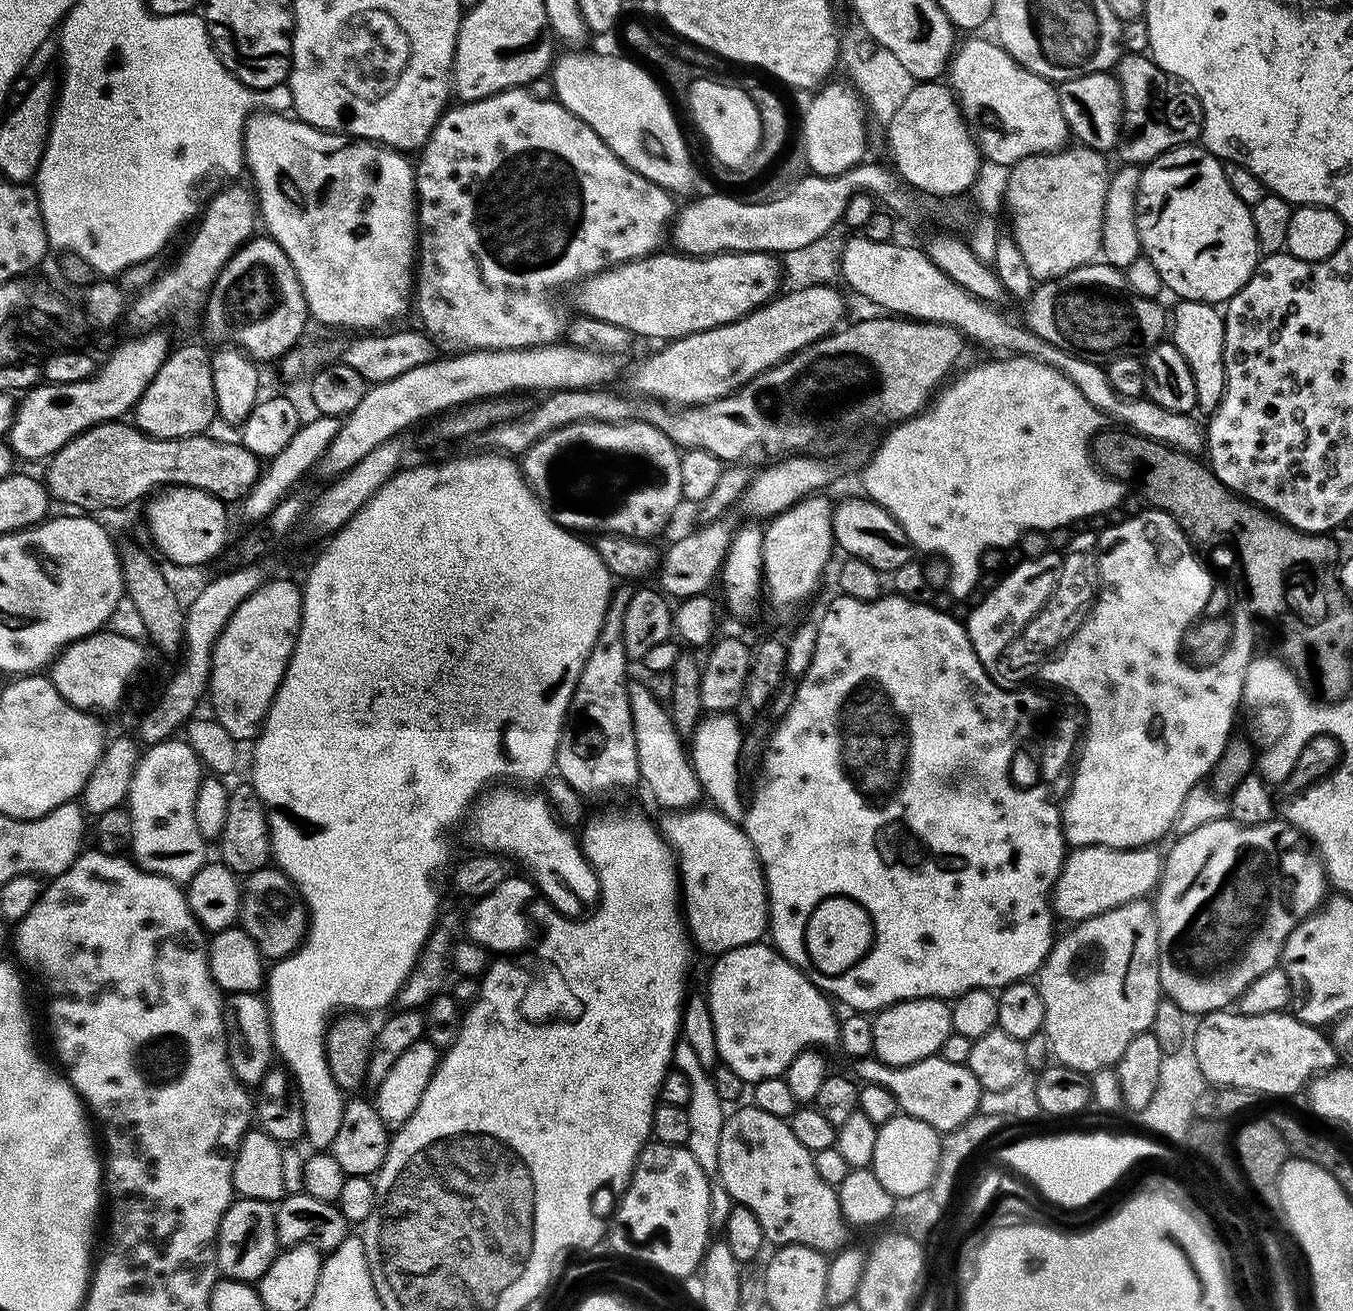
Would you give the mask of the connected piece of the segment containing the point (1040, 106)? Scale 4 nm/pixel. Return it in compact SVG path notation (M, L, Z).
M995 39L968 40L955 49L946 80L956 93L965 117L980 116L988 128L976 128L975 139L985 161L1011 166L1040 152L1059 152L1069 143L1059 91L1043 76L1023 68Z

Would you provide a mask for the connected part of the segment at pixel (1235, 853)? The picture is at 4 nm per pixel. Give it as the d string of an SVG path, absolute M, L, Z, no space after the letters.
M1217 818L1190 830L1190 834L1173 839L1172 849L1163 857L1160 881L1154 892L1154 907L1158 922L1158 942L1160 943L1160 990L1167 999L1173 1000L1185 1014L1219 1012L1235 1005L1240 996L1262 974L1281 963L1286 938L1294 926L1315 912L1326 899L1330 885L1326 879L1324 865L1309 841L1294 825L1283 818L1273 818L1265 824L1237 824L1231 818Z

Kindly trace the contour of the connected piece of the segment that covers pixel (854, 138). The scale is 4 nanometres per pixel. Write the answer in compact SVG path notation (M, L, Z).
M831 84L815 93L817 96L804 108L804 121L800 124L802 147L813 176L841 176L866 160L864 151L868 148L868 136L864 133L860 108L852 97L853 89L848 84Z

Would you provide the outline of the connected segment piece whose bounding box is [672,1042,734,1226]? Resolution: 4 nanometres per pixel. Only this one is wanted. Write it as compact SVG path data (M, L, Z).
M685 1042L677 1043L672 1055L672 1062L675 1071L684 1072L689 1086L692 1087L688 1092L688 1101L686 1101L688 1117L690 1118L690 1138L686 1147L690 1150L690 1154L694 1154L694 1162L698 1162L698 1166L702 1166L702 1170L708 1179L712 1224L723 1226L734 1203L732 1196L726 1190L726 1186L722 1186L722 1178L718 1170L718 1142L722 1142L722 1126L726 1119L726 1111L724 1112L726 1104L720 1100L713 1084L713 1077L702 1068L692 1046Z

